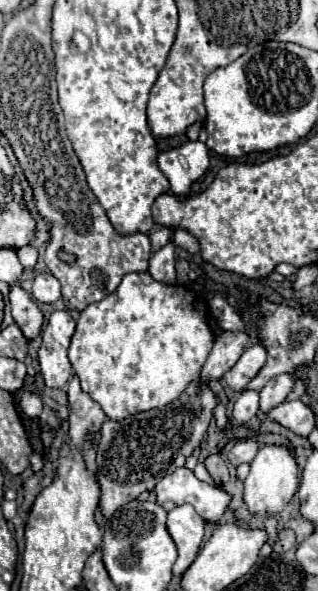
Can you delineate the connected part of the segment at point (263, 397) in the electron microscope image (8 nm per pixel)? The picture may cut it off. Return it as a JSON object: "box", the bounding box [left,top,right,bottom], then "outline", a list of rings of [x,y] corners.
{"box":[258,375,294,413],"outline":[[[278,375],[272,381],[266,383],[266,387],[260,391],[260,409],[258,413],[268,413],[276,405],[280,405],[286,395],[292,391],[294,379],[290,375]]]}

